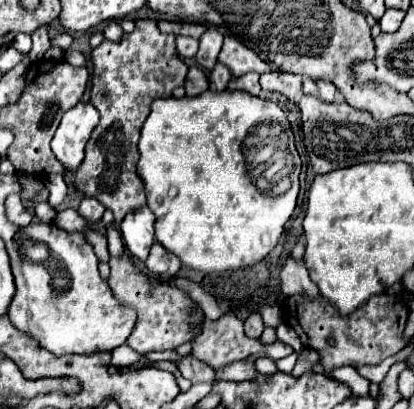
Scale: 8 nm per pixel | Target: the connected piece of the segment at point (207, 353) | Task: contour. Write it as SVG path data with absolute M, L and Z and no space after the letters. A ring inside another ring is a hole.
M226 314L222 316L220 320L216 322L210 322L210 320L204 320L202 324L202 332L192 340L192 356L206 362L208 366L212 368L220 368L224 364L230 364L234 360L244 360L252 354L258 354L258 352L266 352L272 360L278 360L278 358L284 358L288 354L292 354L294 350L282 342L274 342L274 344L260 344L260 340L254 340L254 338L248 338L244 336L244 328L242 328L242 320L238 320L234 314Z

